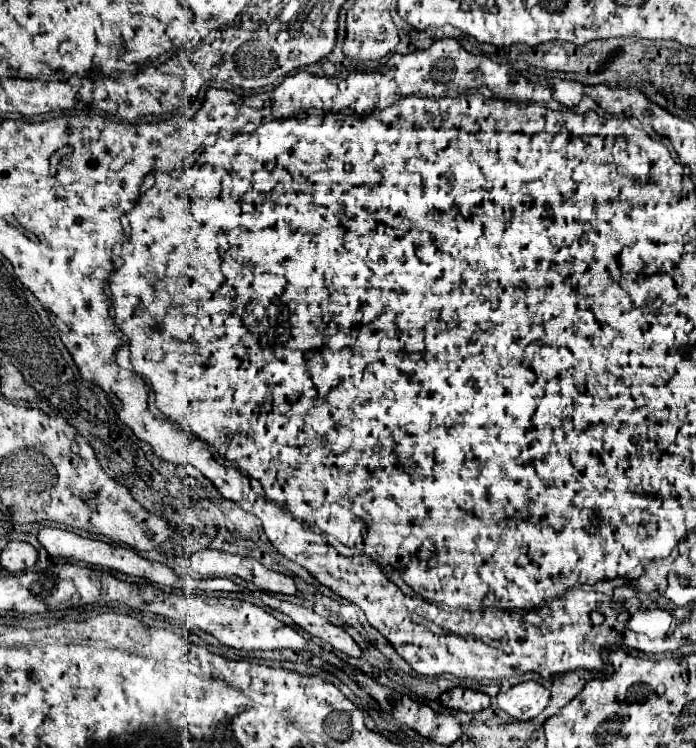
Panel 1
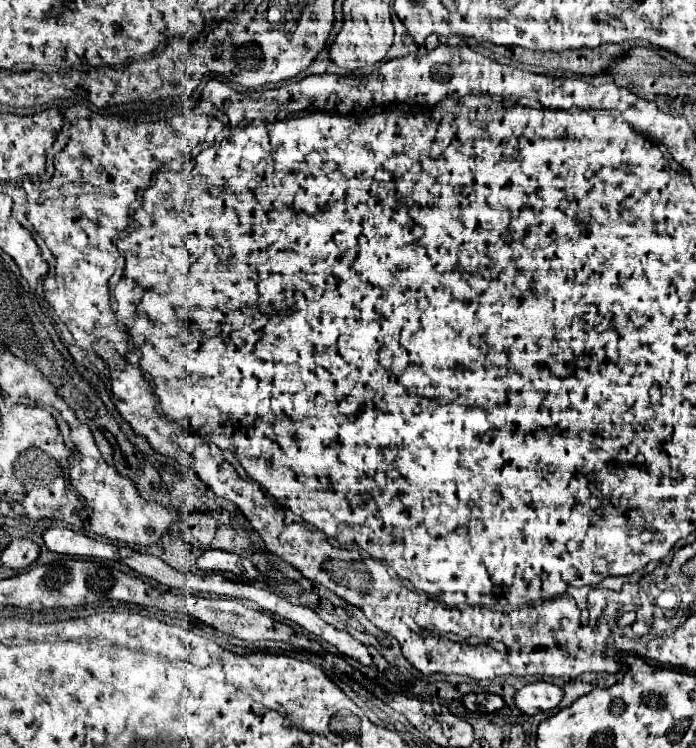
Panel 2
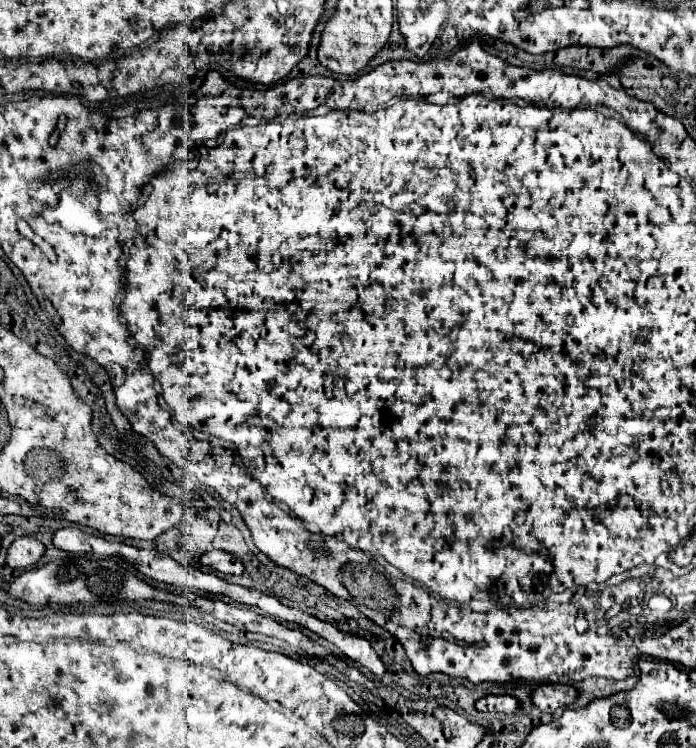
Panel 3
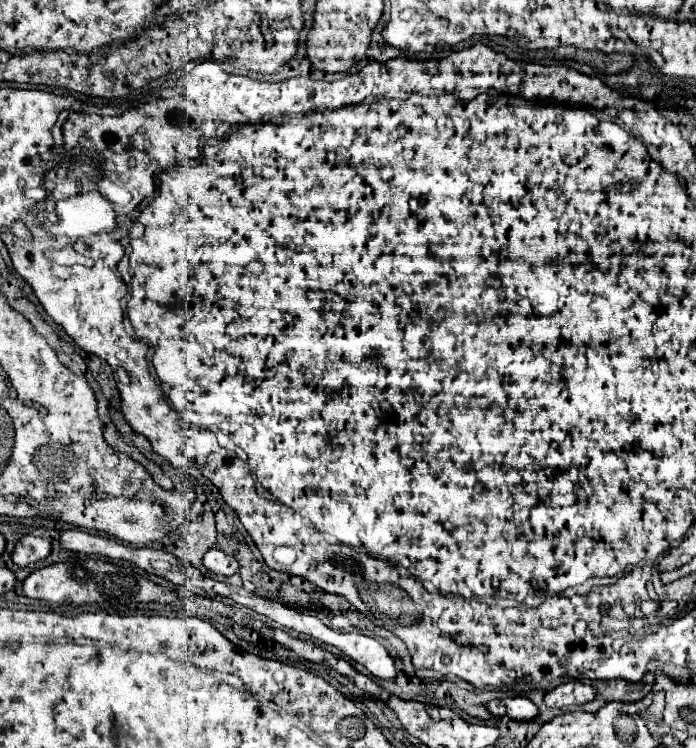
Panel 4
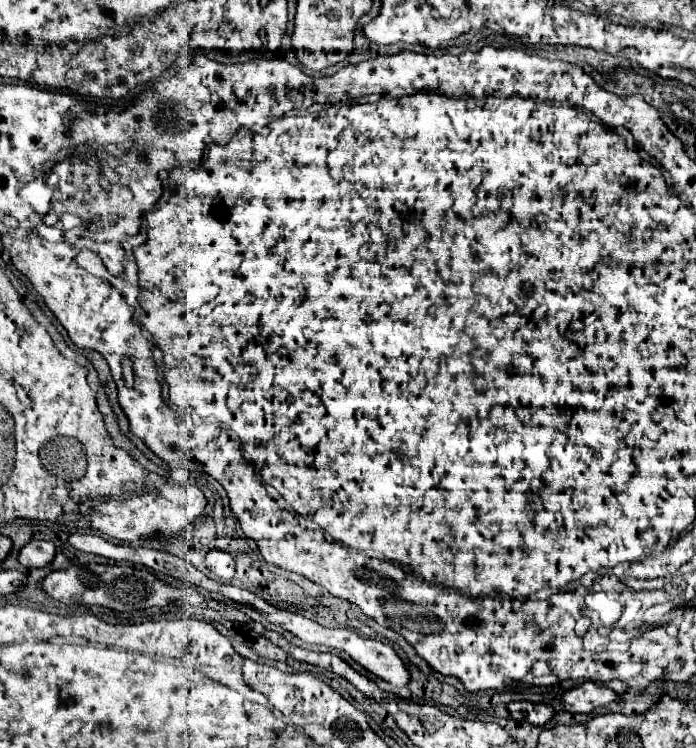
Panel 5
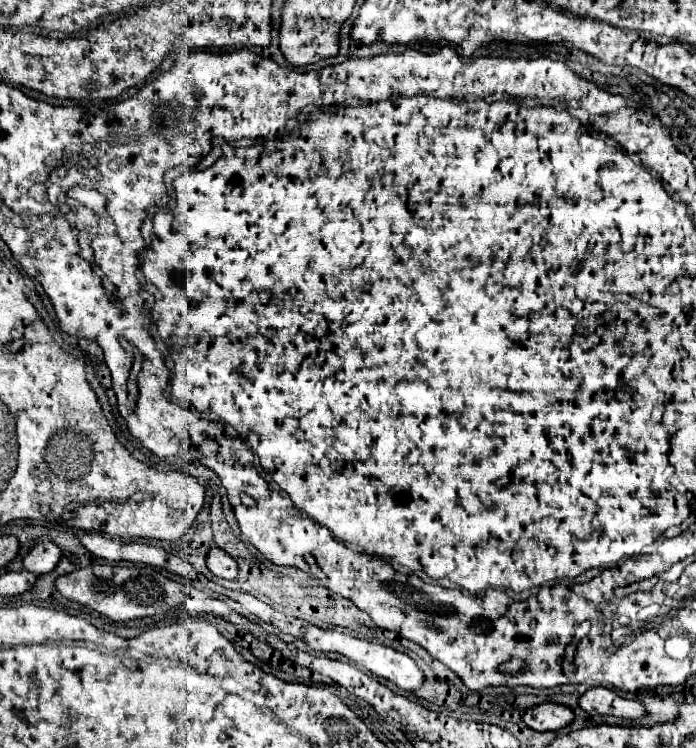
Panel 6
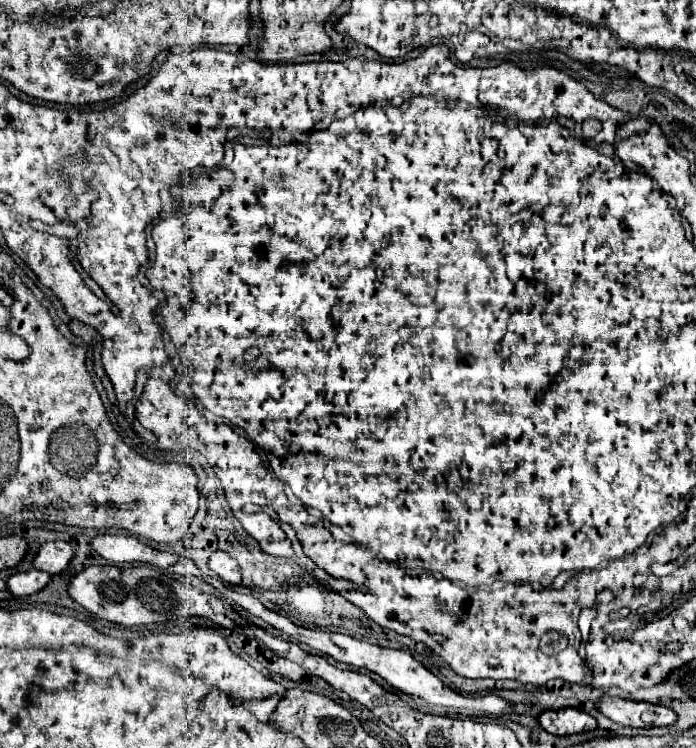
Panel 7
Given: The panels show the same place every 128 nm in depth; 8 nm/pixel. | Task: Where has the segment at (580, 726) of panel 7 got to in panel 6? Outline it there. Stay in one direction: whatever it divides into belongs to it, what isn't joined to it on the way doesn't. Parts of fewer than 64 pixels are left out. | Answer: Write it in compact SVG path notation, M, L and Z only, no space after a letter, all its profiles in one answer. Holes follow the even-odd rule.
M542 702L538 706L528 708L522 714L522 720L532 730L548 732L548 730L560 730L560 728L568 726L574 720L574 712L556 702Z

